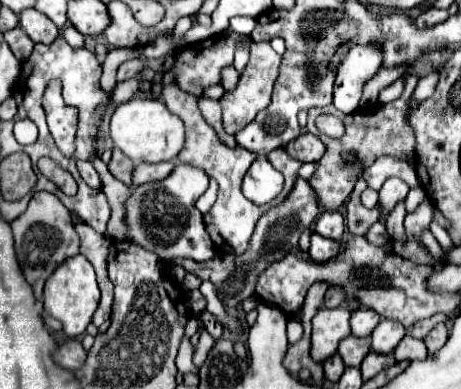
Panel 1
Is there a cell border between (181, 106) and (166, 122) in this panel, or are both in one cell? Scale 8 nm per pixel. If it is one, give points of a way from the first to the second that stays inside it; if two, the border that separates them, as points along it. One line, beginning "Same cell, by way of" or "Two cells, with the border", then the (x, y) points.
Two cells, with the border (160, 99), (163, 100), (163, 103), (165, 103), (171, 113), (174, 113), (183, 121), (185, 126), (184, 145), (175, 161)

